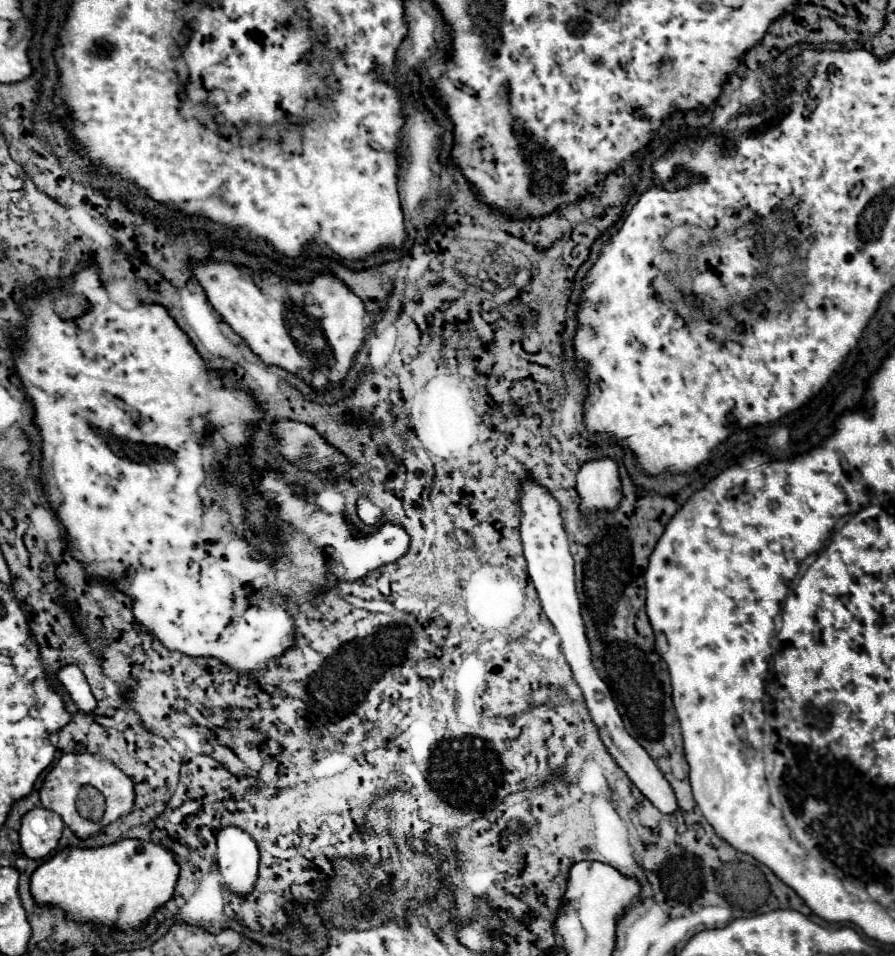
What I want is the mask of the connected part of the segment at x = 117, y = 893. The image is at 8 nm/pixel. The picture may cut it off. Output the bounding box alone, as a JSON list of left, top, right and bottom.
[31,838,179,930]

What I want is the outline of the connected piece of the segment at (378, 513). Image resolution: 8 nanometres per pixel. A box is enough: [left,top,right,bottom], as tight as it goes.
[357,498,383,526]

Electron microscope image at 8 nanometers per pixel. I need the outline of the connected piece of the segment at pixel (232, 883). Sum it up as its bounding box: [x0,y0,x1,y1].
[217,826,257,894]

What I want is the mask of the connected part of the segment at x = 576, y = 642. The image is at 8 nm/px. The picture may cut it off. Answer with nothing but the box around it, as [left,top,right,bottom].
[521,482,677,814]

